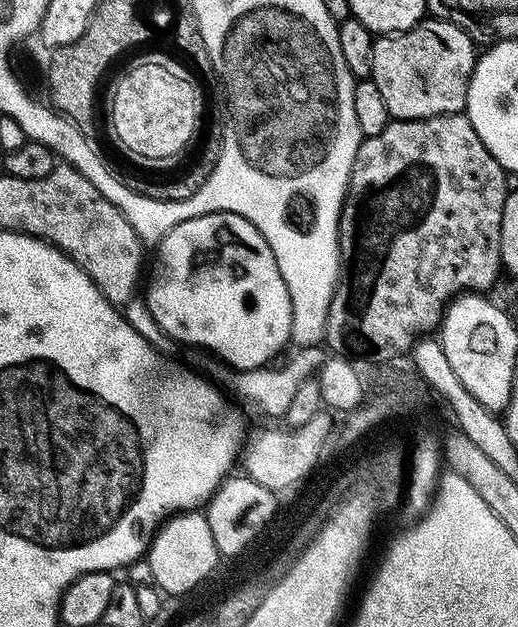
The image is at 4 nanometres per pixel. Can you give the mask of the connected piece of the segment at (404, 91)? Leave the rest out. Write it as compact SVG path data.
M427 18L410 32L395 34L392 36L384 36L374 41L374 61L372 62L372 79L376 86L380 86L380 95L384 97L384 102L388 105L391 117L395 121L400 120L431 120L437 116L457 116L465 113L466 103L468 102L468 90L472 82L472 74L475 66L478 65L478 57L480 48L477 48L475 37L464 31L460 26L456 26L447 20L436 20Z

